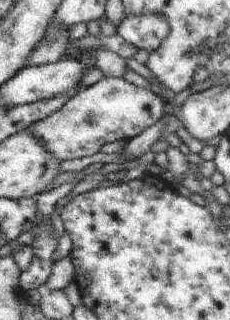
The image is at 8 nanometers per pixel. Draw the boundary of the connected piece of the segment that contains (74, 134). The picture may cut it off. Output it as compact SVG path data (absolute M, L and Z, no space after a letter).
M102 78L89 88L80 90L68 100L58 111L31 125L35 135L41 140L46 151L55 155L60 162L67 159L84 159L100 151L105 143L117 139L129 140L140 135L145 129L152 127L166 113L168 107L150 87L140 88L124 78Z

